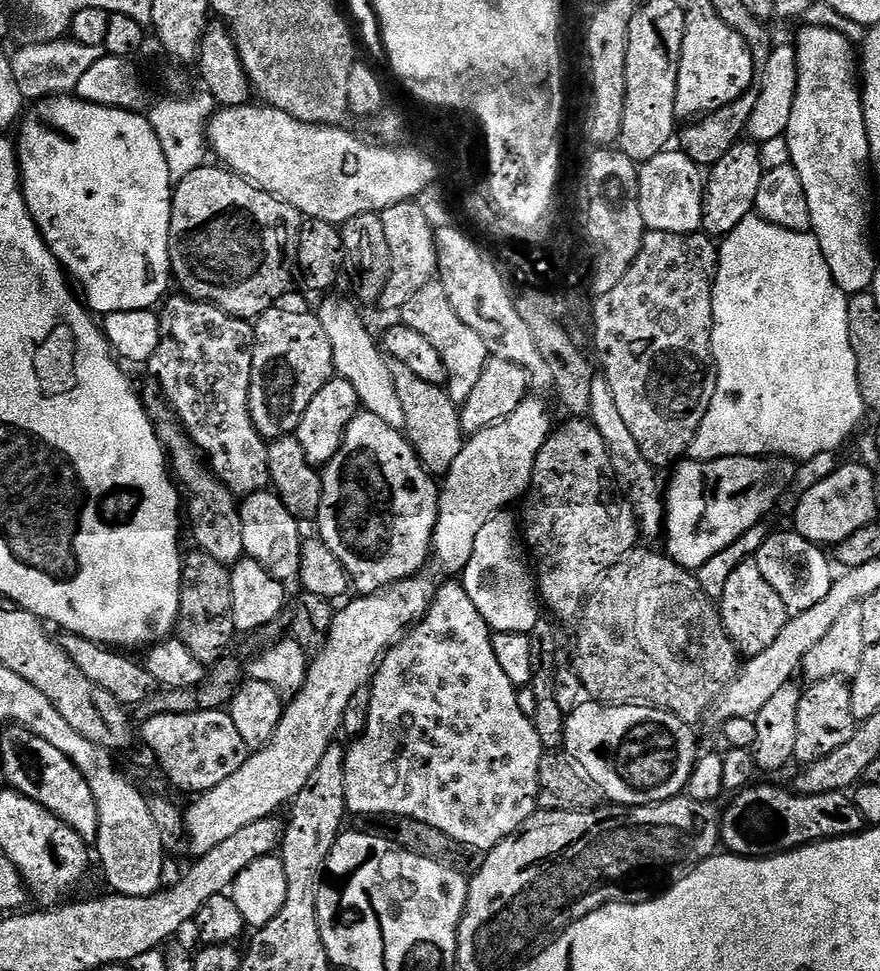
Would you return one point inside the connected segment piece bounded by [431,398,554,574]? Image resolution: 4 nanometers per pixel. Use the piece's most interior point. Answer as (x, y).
(495, 468)

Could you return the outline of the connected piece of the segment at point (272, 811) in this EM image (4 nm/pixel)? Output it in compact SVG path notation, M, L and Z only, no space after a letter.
M417 574L407 580L400 580L396 584L391 584L389 588L383 588L381 592L370 592L357 595L357 600L349 599L344 609L337 611L332 617L332 625L328 631L328 637L324 640L324 647L311 657L308 665L308 677L306 682L300 687L299 692L287 701L282 718L278 722L278 730L274 730L272 740L265 748L253 751L248 760L226 782L218 782L214 790L199 793L196 800L184 812L184 831L187 839L192 844L192 856L199 858L218 842L226 842L238 830L250 826L267 816L276 816L279 808L291 805L292 799L310 782L310 774L318 767L318 761L322 754L337 739L341 731L340 723L342 714L346 710L346 702L350 702L350 697L360 688L369 687L370 681L376 675L376 666L380 662L381 656L388 649L393 648L398 641L403 640L406 633L413 626L423 620L428 612L428 607L432 605L432 600L436 597L437 581L423 580L423 575Z

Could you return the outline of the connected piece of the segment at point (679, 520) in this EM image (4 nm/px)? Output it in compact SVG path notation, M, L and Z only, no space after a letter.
M721 456L719 460L685 459L675 465L676 473L666 484L667 555L675 564L695 570L714 554L726 550L746 530L765 519L784 487L795 478L793 461L759 456Z

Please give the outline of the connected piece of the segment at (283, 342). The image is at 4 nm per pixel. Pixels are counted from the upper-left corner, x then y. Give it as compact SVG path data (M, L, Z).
M277 306L266 310L254 324L252 337L252 373L250 374L250 394L248 409L254 422L256 432L271 442L290 436L302 422L302 414L310 402L314 402L314 394L322 390L334 378L334 354L330 350L330 338L326 338L326 330L322 330L319 315L308 312L291 312L285 306Z

